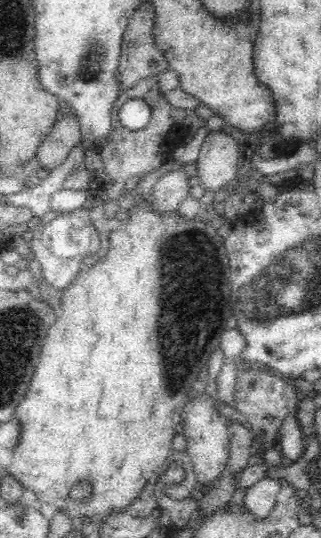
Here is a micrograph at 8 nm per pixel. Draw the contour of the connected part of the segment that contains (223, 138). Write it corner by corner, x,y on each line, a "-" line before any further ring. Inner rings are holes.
219,131
205,137
196,159
196,175
205,192
218,191
235,183
238,169
237,142

